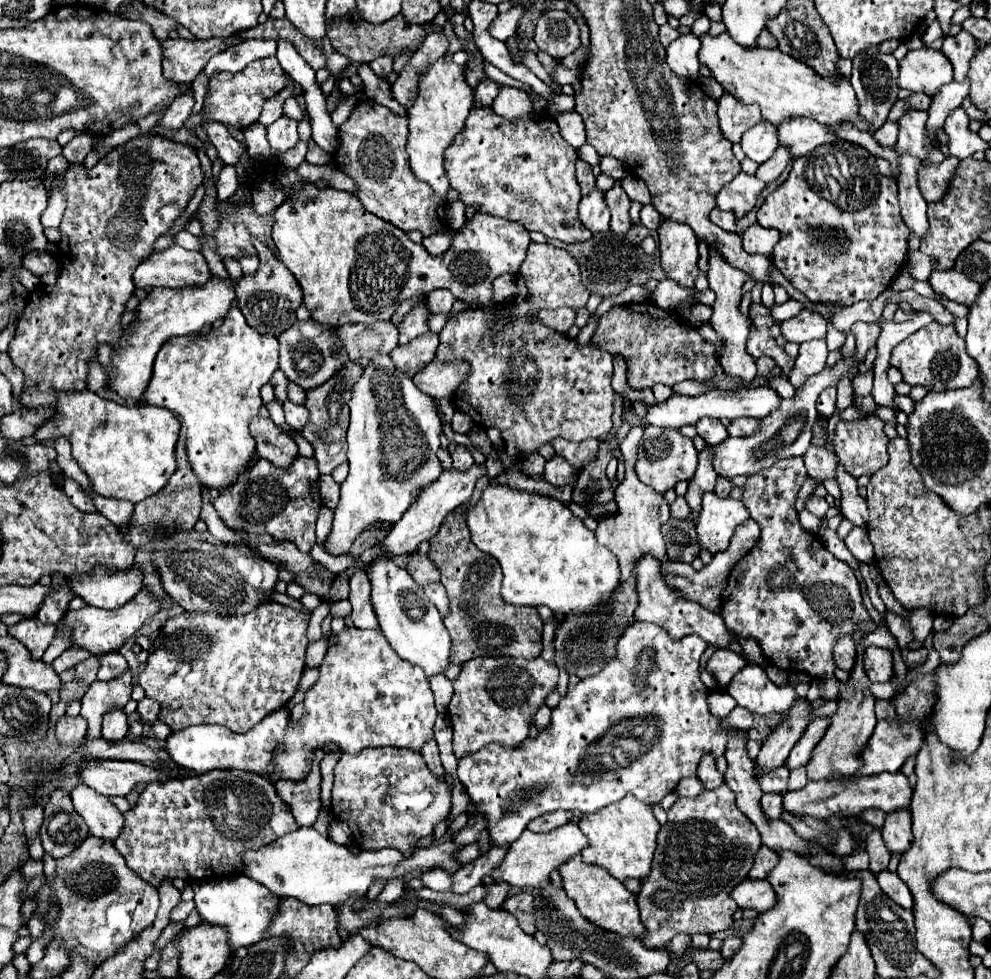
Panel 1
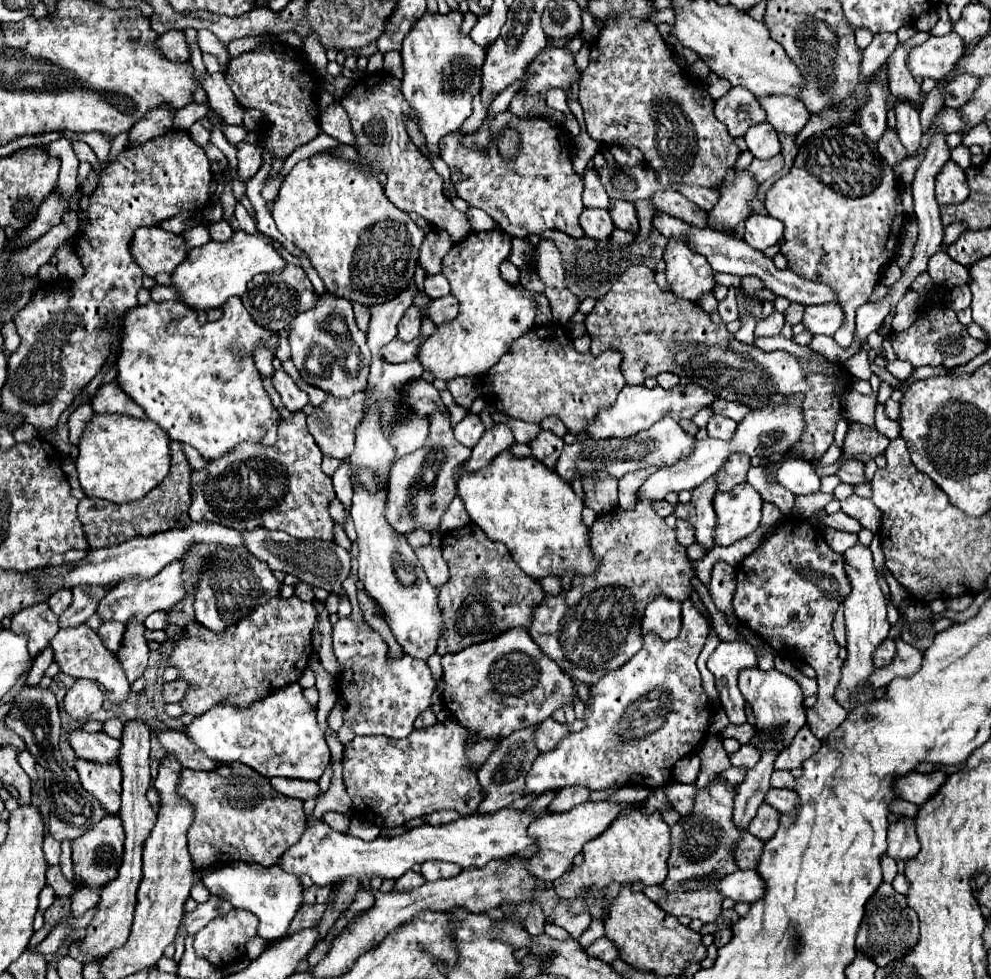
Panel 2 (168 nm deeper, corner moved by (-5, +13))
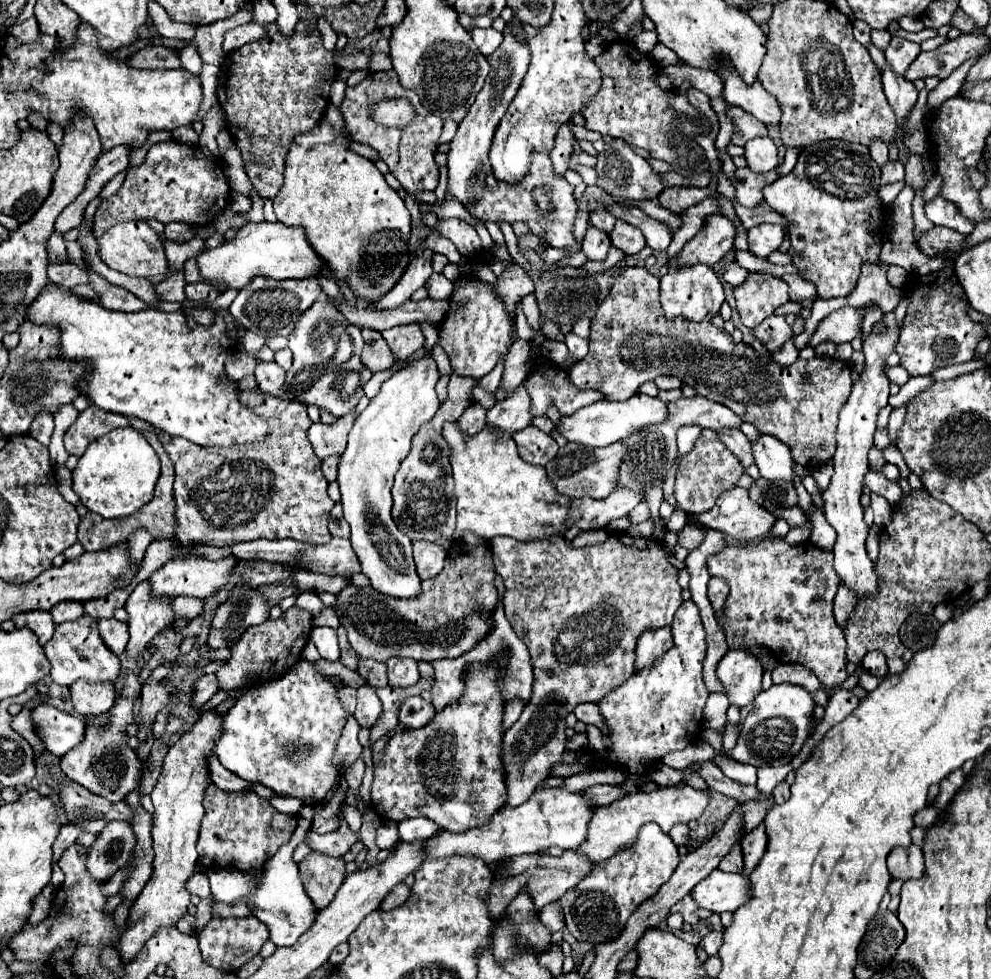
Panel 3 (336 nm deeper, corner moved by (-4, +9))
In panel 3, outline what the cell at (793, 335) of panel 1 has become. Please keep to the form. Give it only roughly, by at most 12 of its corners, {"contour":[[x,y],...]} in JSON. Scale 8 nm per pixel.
{"contour":[[854,307],[832,311],[808,345],[848,343],[860,335]]}

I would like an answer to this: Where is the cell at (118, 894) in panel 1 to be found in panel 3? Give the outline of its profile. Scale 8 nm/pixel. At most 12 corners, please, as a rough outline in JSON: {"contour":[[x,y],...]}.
{"contour":[[108,823],[88,849],[96,881],[122,869],[134,849],[132,827]]}

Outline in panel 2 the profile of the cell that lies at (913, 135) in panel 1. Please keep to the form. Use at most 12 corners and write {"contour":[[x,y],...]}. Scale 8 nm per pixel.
{"contour":[[917,31],[899,43],[887,59],[895,99],[913,101],[921,109],[921,87],[915,83],[907,57],[925,43],[929,33]]}

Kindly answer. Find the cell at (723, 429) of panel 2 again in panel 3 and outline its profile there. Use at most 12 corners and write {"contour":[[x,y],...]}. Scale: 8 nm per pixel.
{"contour":[[722,429],[718,439],[740,459],[754,463],[752,445],[740,429]]}

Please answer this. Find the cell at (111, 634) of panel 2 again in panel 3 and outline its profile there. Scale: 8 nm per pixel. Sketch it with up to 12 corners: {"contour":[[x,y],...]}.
{"contour":[[98,621],[98,631],[110,651],[124,653],[126,623]]}

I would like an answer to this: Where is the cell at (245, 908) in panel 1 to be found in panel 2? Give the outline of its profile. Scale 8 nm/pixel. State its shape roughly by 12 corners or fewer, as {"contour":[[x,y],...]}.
{"contour":[[279,863],[211,867],[211,895],[259,917],[259,935],[287,935],[303,903]]}

